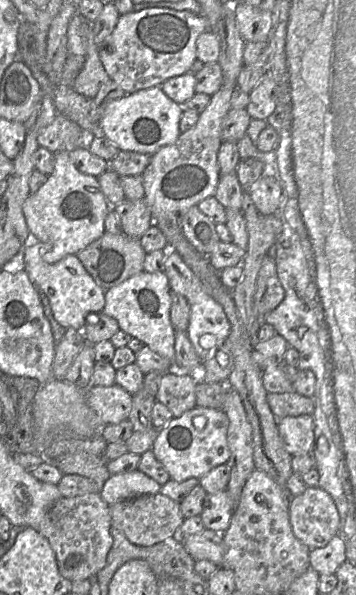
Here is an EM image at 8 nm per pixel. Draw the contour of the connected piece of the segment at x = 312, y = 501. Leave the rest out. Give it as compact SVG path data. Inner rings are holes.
M308 487L301 495L291 497L289 523L294 536L309 549L322 548L339 534L339 514L335 503L320 487Z

